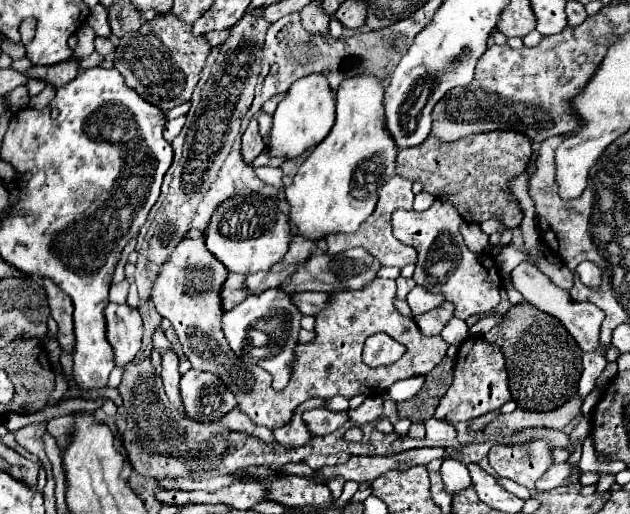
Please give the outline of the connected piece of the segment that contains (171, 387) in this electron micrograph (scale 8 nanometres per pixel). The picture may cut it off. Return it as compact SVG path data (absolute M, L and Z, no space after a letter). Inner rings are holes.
M160 350L160 356L162 356L162 372L160 372L160 376L162 376L162 382L164 382L166 396L184 414L182 400L180 400L180 394L178 394L178 382L180 382L178 358L176 358L176 354L172 350Z

